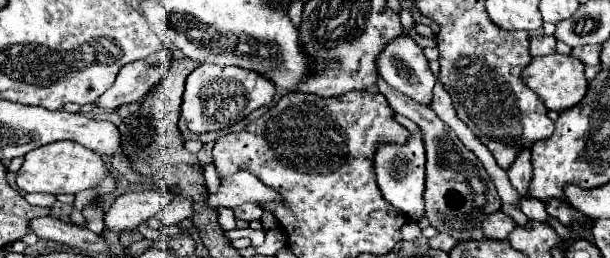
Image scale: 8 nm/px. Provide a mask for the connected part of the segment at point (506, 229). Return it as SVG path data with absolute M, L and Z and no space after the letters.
M498 210L498 212L490 214L490 216L482 222L482 228L484 228L484 234L486 234L488 238L506 240L508 234L510 234L510 230L516 228L516 222L514 222L508 214L504 214L504 212Z

